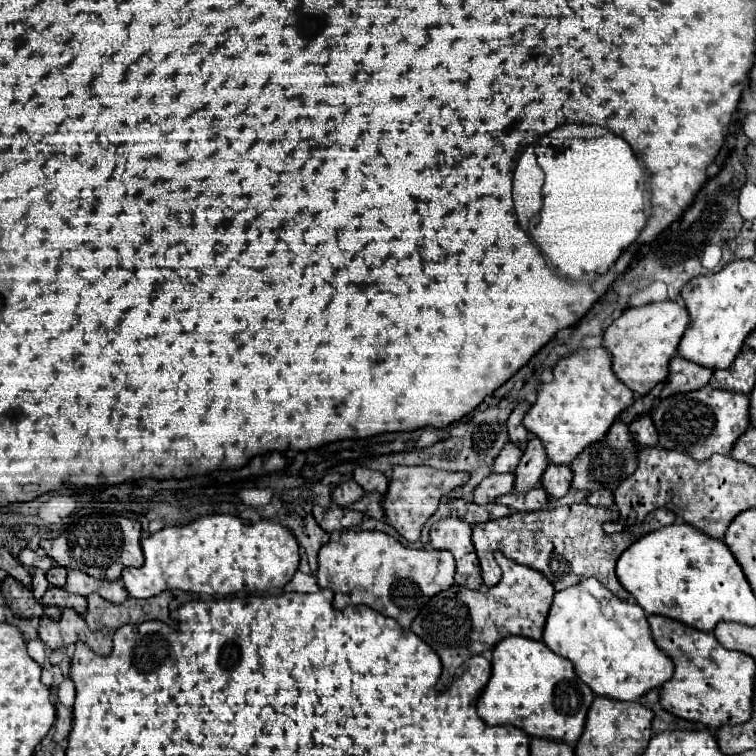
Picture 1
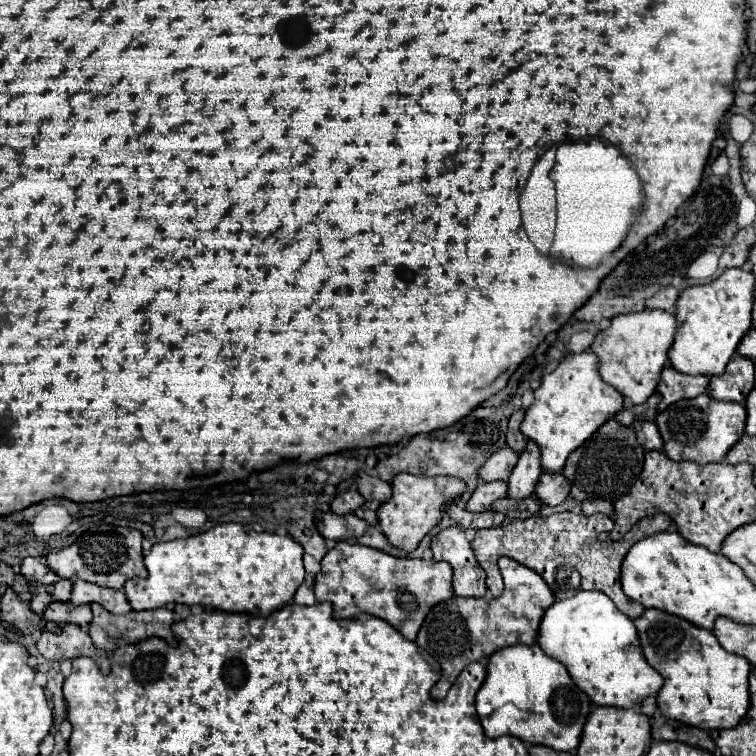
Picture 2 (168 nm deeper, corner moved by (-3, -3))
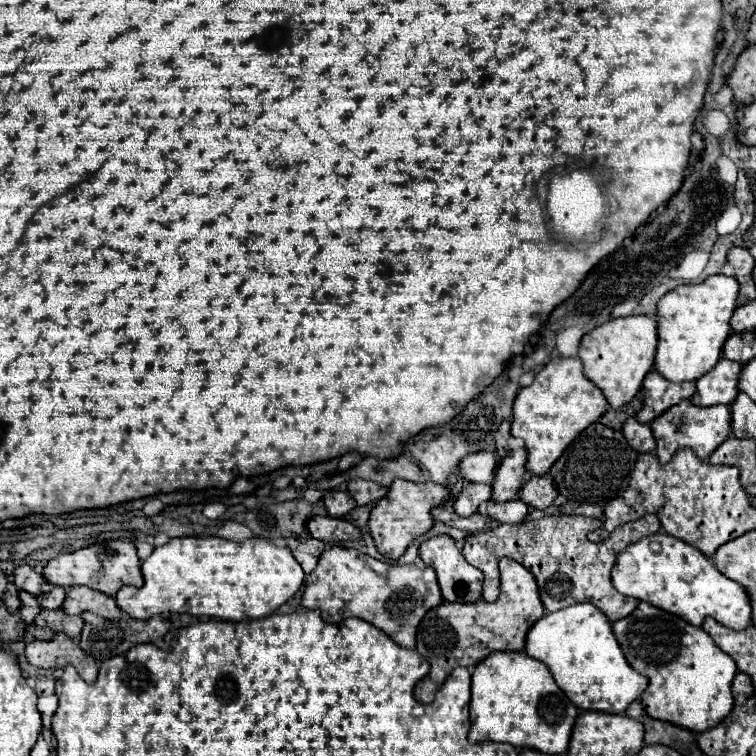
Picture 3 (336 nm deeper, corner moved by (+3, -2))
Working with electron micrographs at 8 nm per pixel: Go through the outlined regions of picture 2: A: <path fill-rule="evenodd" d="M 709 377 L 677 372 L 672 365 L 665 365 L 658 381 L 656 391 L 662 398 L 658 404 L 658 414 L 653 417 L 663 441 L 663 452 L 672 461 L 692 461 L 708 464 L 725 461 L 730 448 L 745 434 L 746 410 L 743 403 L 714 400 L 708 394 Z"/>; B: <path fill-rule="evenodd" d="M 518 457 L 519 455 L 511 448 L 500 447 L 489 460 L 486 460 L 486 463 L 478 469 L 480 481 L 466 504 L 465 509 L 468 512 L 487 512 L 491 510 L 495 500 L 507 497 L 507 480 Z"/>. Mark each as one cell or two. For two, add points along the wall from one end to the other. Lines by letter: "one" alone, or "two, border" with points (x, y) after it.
A: two, border (704, 394), (699, 393), (694, 397), (679, 399), (658, 413)
B: two, border (480, 480), (493, 481), (501, 479), (506, 482)

